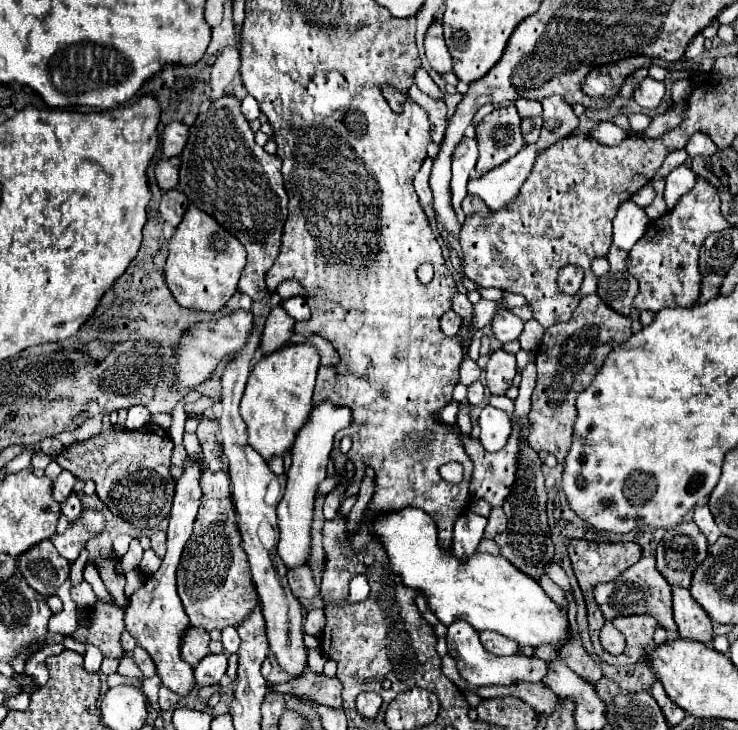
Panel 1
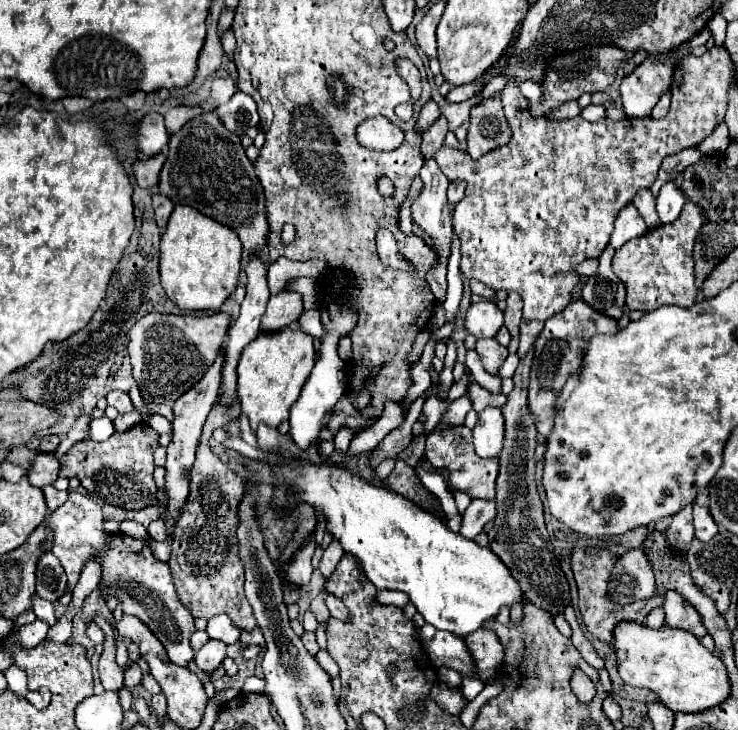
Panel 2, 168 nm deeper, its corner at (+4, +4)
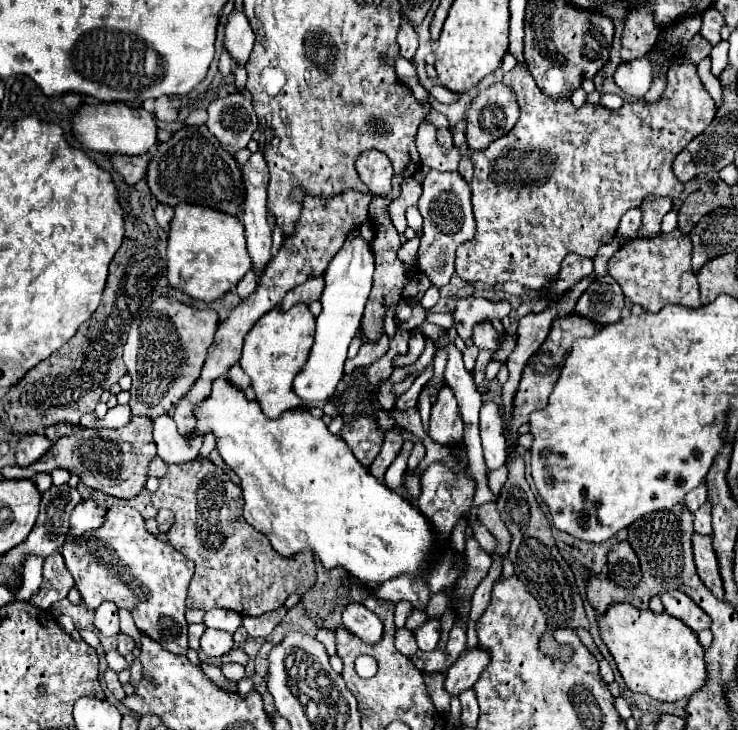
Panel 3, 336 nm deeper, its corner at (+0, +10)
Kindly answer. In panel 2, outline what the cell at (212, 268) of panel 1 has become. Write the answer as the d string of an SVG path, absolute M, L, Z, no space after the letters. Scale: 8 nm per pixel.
M178 204L168 220L168 228L160 242L160 280L166 290L166 296L172 302L176 302L176 306L182 310L218 310L238 284L240 258L242 258L242 244L234 230L200 214L196 208Z

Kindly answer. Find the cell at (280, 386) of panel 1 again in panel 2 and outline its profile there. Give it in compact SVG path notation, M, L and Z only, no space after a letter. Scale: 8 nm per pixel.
M284 328L270 334L262 332L246 346L238 364L238 402L242 414L250 420L252 432L256 432L260 424L278 428L284 420L288 420L290 406L298 400L314 362L314 338L302 330Z

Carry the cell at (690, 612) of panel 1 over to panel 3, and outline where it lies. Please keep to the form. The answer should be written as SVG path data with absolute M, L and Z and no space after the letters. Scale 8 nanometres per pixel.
M670 590L670 592L664 592L660 598L662 598L666 614L672 614L674 618L682 620L694 632L710 628L710 618L702 612L700 606L696 606L696 602L684 596L684 592Z

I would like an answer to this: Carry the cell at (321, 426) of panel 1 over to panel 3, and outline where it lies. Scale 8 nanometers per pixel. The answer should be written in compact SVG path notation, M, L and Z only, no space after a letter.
M358 230L348 232L342 250L332 258L324 274L326 288L320 298L322 312L316 318L314 346L310 350L304 368L298 372L296 380L292 382L292 390L302 402L328 402L338 382L342 380L346 352L352 338L360 330L362 312L372 288L372 274L374 274L374 254L370 244L358 234Z

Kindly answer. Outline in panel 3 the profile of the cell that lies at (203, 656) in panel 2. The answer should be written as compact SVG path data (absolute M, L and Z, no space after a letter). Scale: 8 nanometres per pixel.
M206 628L206 632L200 638L200 648L212 658L220 658L222 654L230 652L232 646L234 646L232 634L224 632L224 630L210 630L210 628Z

